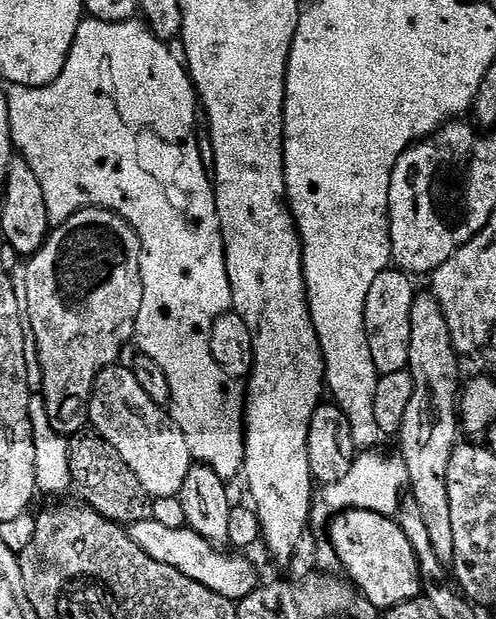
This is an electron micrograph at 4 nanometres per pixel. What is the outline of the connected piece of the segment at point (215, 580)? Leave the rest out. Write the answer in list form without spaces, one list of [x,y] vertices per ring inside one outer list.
[[[154,519],[136,522],[129,525],[130,537],[140,546],[150,558],[156,558],[156,562],[164,562],[164,566],[172,566],[184,574],[184,578],[192,578],[192,582],[200,582],[200,586],[208,586],[216,594],[232,601],[243,600],[248,594],[252,594],[255,588],[259,587],[258,572],[254,569],[254,564],[249,560],[246,554],[230,554],[234,556],[225,556],[225,551],[219,550],[209,540],[205,540],[200,534],[196,534],[192,529],[184,527],[180,530],[172,530],[168,526],[160,526],[160,522]]]

